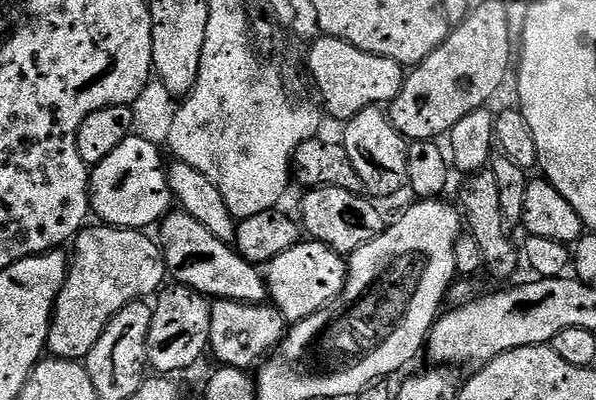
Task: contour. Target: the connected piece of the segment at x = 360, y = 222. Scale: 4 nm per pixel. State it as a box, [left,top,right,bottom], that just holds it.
[299,188,387,254]

